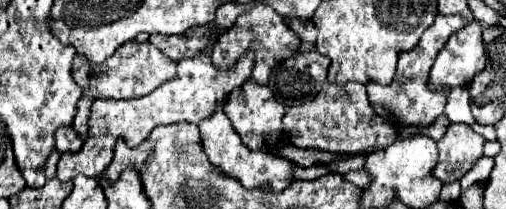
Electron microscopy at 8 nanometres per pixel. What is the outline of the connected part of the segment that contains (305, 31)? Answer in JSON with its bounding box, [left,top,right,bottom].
[286,17,318,55]

